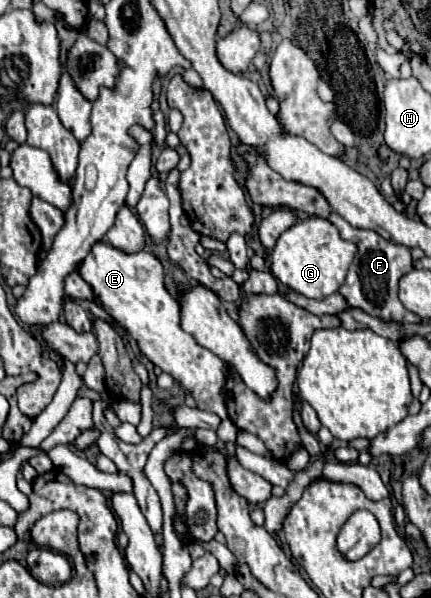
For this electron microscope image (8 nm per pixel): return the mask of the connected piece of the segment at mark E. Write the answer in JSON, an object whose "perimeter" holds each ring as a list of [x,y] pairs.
{"perimeter":[[[105,240],[93,244],[77,274],[93,288],[95,302],[129,332],[141,350],[155,366],[169,372],[183,388],[193,392],[197,408],[217,414],[227,420],[221,390],[225,384],[225,366],[219,356],[197,344],[197,340],[179,326],[179,302],[163,284],[163,266],[151,252],[125,254]]]}

